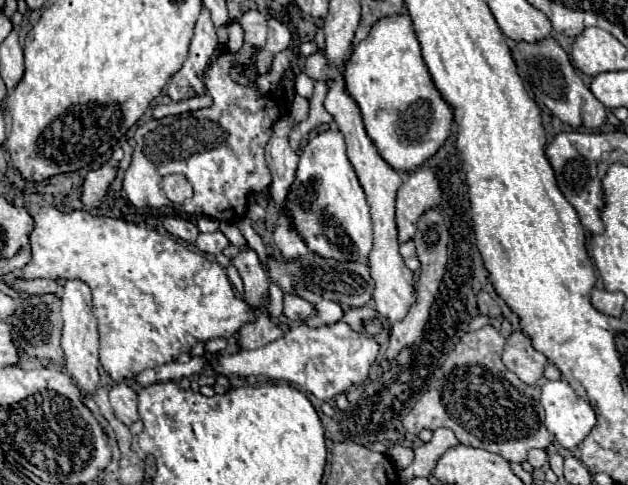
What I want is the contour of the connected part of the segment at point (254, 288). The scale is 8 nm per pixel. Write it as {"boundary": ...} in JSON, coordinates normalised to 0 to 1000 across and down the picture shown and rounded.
{"boundary":[[[393,509],[390,518],[381,518],[368,542],[377,551],[384,575],[387,575],[387,588],[390,588],[390,621],[396,629],[416,629],[419,616],[425,612],[425,592],[428,592],[428,579],[425,579],[425,567],[409,534],[409,522]]]}

